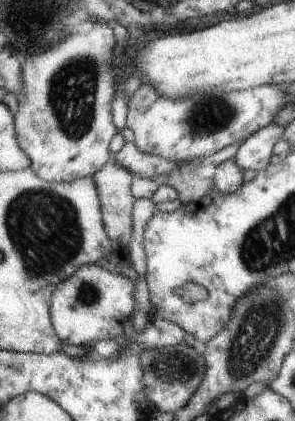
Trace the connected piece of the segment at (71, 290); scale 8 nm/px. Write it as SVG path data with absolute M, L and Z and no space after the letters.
M95 263L78 267L67 279L62 279L49 300L49 323L56 337L62 344L82 347L87 342L93 341L97 350L104 350L118 335L124 335L124 319L130 319L134 311L133 290L136 286L134 280L121 275L114 275L105 271Z

